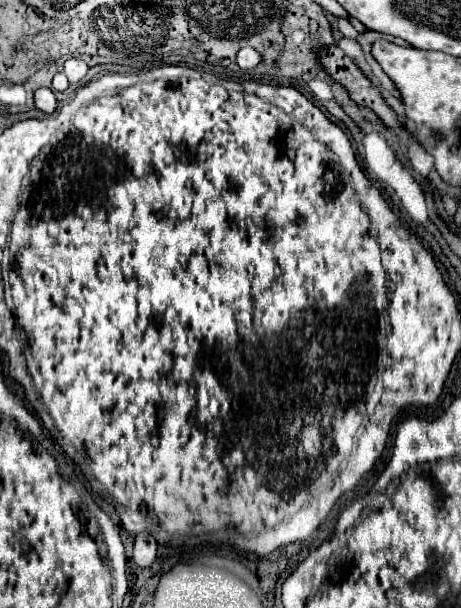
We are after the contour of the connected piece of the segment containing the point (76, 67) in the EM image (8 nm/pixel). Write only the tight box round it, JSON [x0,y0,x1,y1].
[64,58,88,84]

